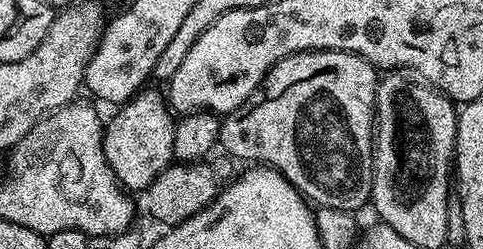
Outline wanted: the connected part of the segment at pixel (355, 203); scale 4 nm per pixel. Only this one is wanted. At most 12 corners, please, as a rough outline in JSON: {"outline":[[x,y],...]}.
{"outline":[[297,52],[218,126],[318,208],[370,204],[379,73]]}

